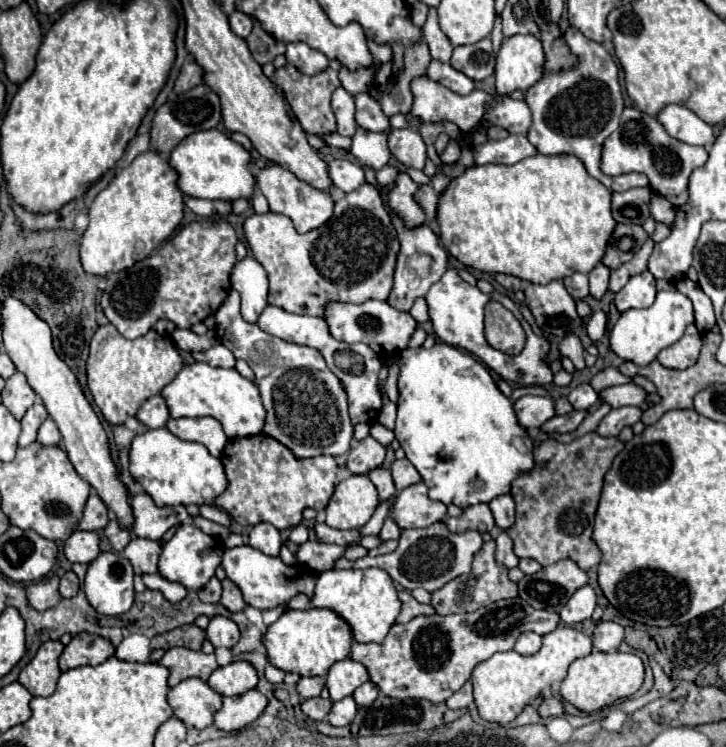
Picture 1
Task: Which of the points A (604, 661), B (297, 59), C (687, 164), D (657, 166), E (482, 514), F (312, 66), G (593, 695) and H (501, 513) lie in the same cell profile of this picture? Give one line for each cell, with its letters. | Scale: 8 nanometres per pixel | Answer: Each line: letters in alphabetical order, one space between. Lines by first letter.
A G
B F
C D
E
H

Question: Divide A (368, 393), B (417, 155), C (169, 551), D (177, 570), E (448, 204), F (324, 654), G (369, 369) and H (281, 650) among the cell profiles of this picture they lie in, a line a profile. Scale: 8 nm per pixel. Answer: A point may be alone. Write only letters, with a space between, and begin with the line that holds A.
A G
B
C D
E
F H

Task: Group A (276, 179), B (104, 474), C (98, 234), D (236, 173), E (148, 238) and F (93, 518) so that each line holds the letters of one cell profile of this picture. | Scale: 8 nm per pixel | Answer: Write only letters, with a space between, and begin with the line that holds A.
A
B
C E
D
F

